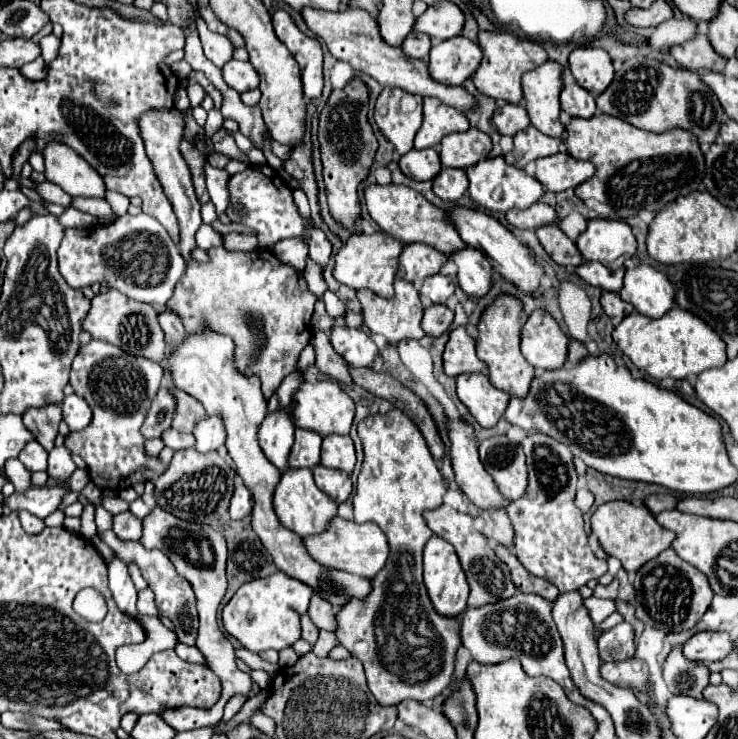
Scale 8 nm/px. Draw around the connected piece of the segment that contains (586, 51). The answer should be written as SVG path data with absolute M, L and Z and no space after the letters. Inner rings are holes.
M575 48L569 56L569 70L577 84L589 90L593 96L599 96L613 80L611 58L601 48Z

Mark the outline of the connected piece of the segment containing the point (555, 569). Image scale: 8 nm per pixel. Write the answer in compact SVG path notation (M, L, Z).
M541 432L525 436L521 448L527 456L529 484L525 494L507 506L515 530L513 552L531 574L547 578L559 592L577 590L591 578L603 576L607 572L607 560L597 558L589 548L583 528L583 512L573 504L579 480L573 454L565 444Z

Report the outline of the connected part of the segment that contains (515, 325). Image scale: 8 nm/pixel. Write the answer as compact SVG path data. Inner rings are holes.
M499 294L481 314L477 324L477 356L487 364L491 384L511 396L525 396L529 392L529 384L533 380L533 366L523 358L519 350L519 330L523 320L523 302L511 294Z

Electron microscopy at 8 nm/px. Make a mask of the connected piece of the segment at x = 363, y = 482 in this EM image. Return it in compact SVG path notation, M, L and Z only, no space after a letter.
M391 410L387 414L375 414L371 418L371 426L361 420L359 422L359 438L363 442L365 460L361 466L361 474L357 478L357 494L353 496L355 518L353 522L375 522L383 532L387 532L389 542L389 562L385 562L383 570L371 578L373 590L365 602L347 602L337 612L337 642L345 646L351 656L359 658L365 666L367 686L371 694L377 698L381 706L395 706L407 698L427 702L439 696L451 682L453 668L455 668L455 654L461 646L461 624L459 618L445 618L433 610L429 602L429 594L423 584L423 546L431 538L431 530L423 518L425 510L439 508L443 502L445 486L443 476L427 448L425 438L421 436L419 428L401 412Z

